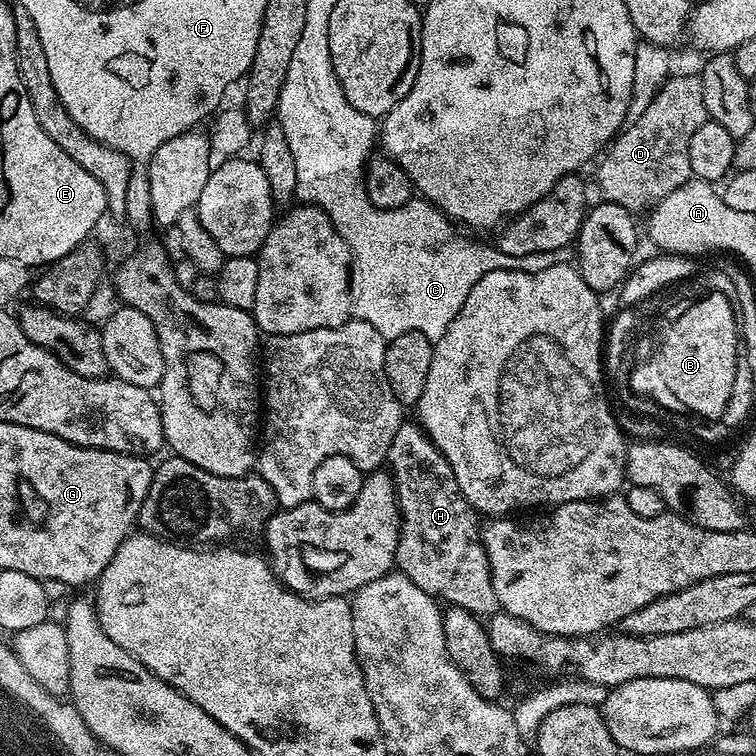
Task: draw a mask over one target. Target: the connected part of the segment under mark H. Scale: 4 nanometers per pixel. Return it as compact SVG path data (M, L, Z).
M402 422L394 442L390 442L386 464L396 483L396 500L400 504L400 548L412 548L408 561L402 565L403 571L433 598L446 600L479 618L497 615L501 607L488 572L482 524L476 521L476 509L462 494L450 462L446 462L419 423Z

